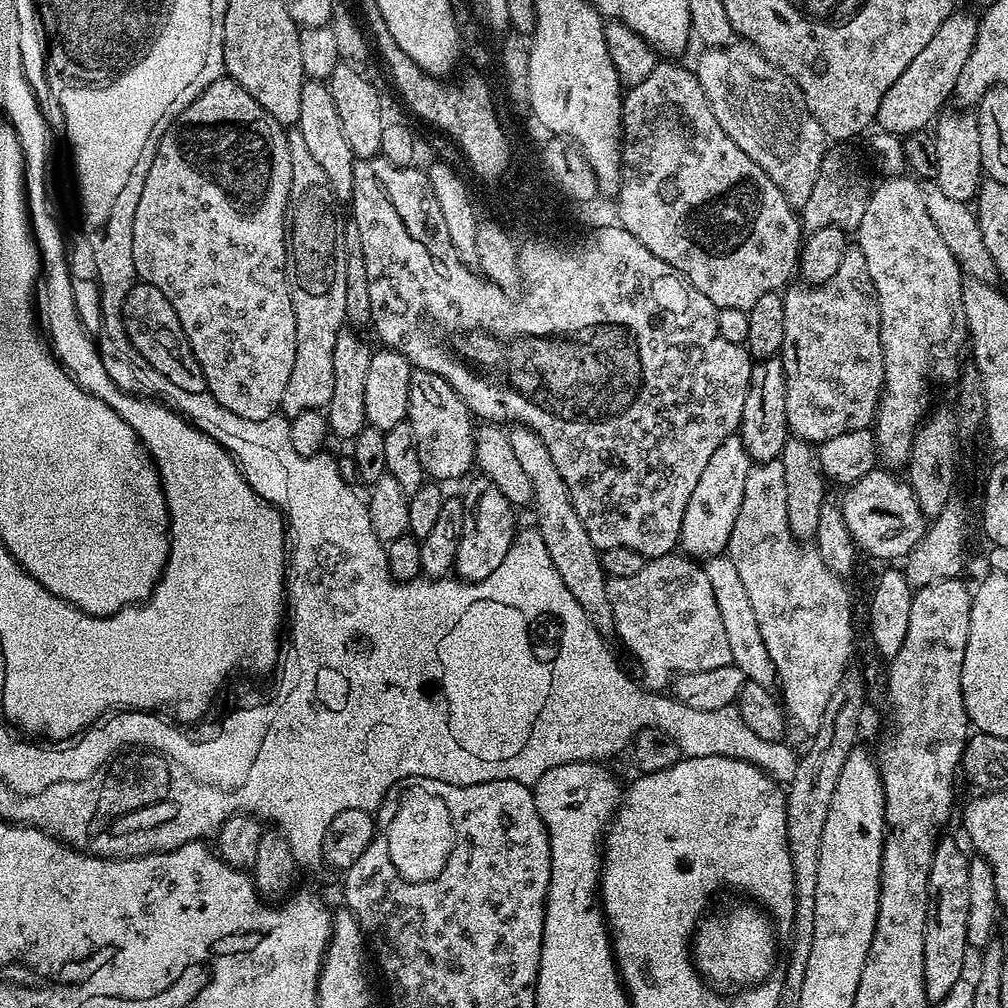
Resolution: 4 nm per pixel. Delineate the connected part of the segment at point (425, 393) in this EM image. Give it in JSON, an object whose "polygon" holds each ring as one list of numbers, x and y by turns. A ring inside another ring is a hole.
{"polygon":[[417,368,410,374,410,402,406,423,414,430,414,442,418,450,418,462,433,481,456,480,473,471,476,451,474,417,466,402,438,374]]}

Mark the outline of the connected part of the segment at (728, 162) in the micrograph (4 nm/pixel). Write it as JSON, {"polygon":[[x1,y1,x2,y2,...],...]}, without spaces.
{"polygon":[[658,62,654,66,654,71,644,81,638,82,638,86,623,93,620,126,622,129,620,193,614,198,614,204,617,214,620,215,618,223,621,228,630,230,630,234,634,234,634,238,638,238,638,242,642,242,646,250,650,250,650,254,658,254,662,262,677,268,685,280,689,280,698,291,706,294,706,298,710,298,710,302,714,302,717,310,733,308,747,312,754,306,754,302,758,302,758,298,762,298,762,294,780,292,789,283,787,280,794,276,800,259,801,221,792,205,788,203,788,199,782,194,782,190,774,186,774,178,770,178,770,174,766,174,766,170,762,170,762,166,758,166,758,162,754,162,754,158,750,158,746,150,740,149,728,137,726,130,722,130,722,126,718,126,718,118,714,118,710,102,700,85,700,79,696,77,691,67,683,68,680,62]]}

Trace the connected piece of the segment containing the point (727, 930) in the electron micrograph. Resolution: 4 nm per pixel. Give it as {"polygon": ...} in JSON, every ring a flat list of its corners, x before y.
{"polygon":[[749,905,736,906,726,914,707,915,699,921,693,933,690,950,693,965,703,979,713,985,718,984,717,987,752,986,767,979,773,971,776,948,774,946,775,931,771,919,757,905]]}

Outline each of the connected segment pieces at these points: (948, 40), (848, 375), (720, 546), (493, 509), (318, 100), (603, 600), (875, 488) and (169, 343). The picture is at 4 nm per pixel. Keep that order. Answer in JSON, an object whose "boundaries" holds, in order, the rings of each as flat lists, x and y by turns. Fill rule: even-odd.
{"boundaries":[[[963,10,953,12,942,26,938,26,938,34,926,42,924,49,914,57,914,62,902,70,898,82,886,90,886,98,882,98,875,118,875,123,883,131,907,136,927,129,940,116,945,107,943,104,953,99,958,74,962,74,962,66,974,48,977,27,977,17]],[[849,246,844,250,842,263,834,278,824,284,789,287,783,293,784,298,784,346,782,359,784,361,784,385,786,386,786,418,788,431,797,440,806,440,813,446,825,444,830,438,838,438,838,434,846,434,850,430,868,428,875,421,876,407,880,404,880,392,884,388,884,355,880,341,880,311,878,310,878,294,874,290,874,282,870,278,870,270,866,267,866,254,858,246]],[[739,435,726,438,718,450,714,450,714,455,710,457,710,462,706,462,698,483,694,485,690,502,686,502,686,514,682,514,679,547,689,557,718,556,727,549,730,534,734,530,734,518,738,518,738,509,742,507,746,474,752,469,753,463]],[[487,479,478,480,476,505,467,509,454,569,455,575,465,582,490,578,490,574,494,574,494,570,502,566,502,558,506,558,518,531,517,509,506,498,506,494,502,494,502,490,498,490,498,486,494,486]],[[305,79,299,110,295,131,302,134,311,156,318,161,318,166,322,166,326,178,330,178,330,186,336,191,337,201,351,201,356,160,350,150,350,142,346,142,346,133,342,131,342,122,334,106,334,98,325,81]],[[523,426,509,427,507,433,518,463,530,477,532,504,534,509,536,508,534,527,542,534,542,542,546,542,546,554,550,554,550,562,554,562,558,578,562,578,566,590,570,590,570,594,578,598,578,606,586,610,597,632,605,638,611,637,616,627,608,597,609,577,605,576,600,565,601,549,596,548,594,542,590,542,590,534,586,534,586,526,582,526,582,518,578,518,578,510,574,510,570,502,566,482,562,482,562,474,558,474,558,466,554,466,550,450,546,450,546,442,542,442,538,434]],[[877,466,870,474,845,487,844,500,839,501,852,541,861,553,869,552,876,560,900,562,918,546,926,531,926,517,918,506,918,498,907,479,900,480,895,471]],[[143,282,132,285,124,299,122,323,125,327,125,336,132,347,138,350,140,358,150,363,154,370,170,379,174,386,190,393,204,393,208,389,205,374,201,363,193,353,189,340,186,338,178,314,170,300,162,290]]]}

